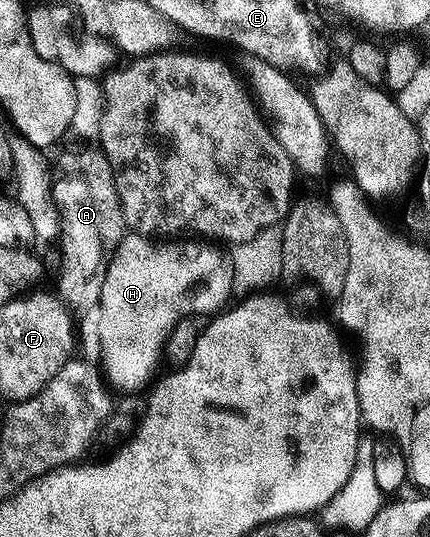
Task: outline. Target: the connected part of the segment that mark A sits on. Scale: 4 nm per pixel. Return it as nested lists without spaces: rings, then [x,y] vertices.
[[[101,146],[74,147],[56,163],[53,189],[59,210],[62,245],[62,272],[58,275],[57,294],[71,312],[90,311],[99,306],[106,276],[108,252],[117,247],[119,233],[127,230],[120,197],[116,193],[114,170]]]

